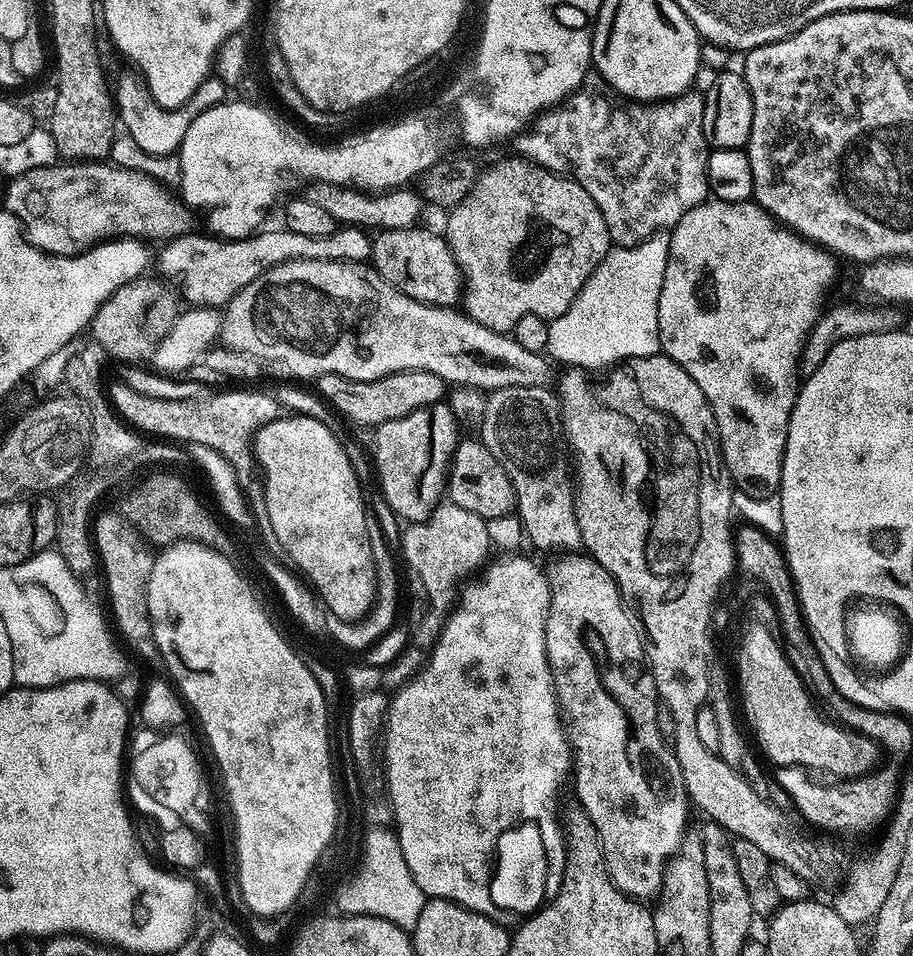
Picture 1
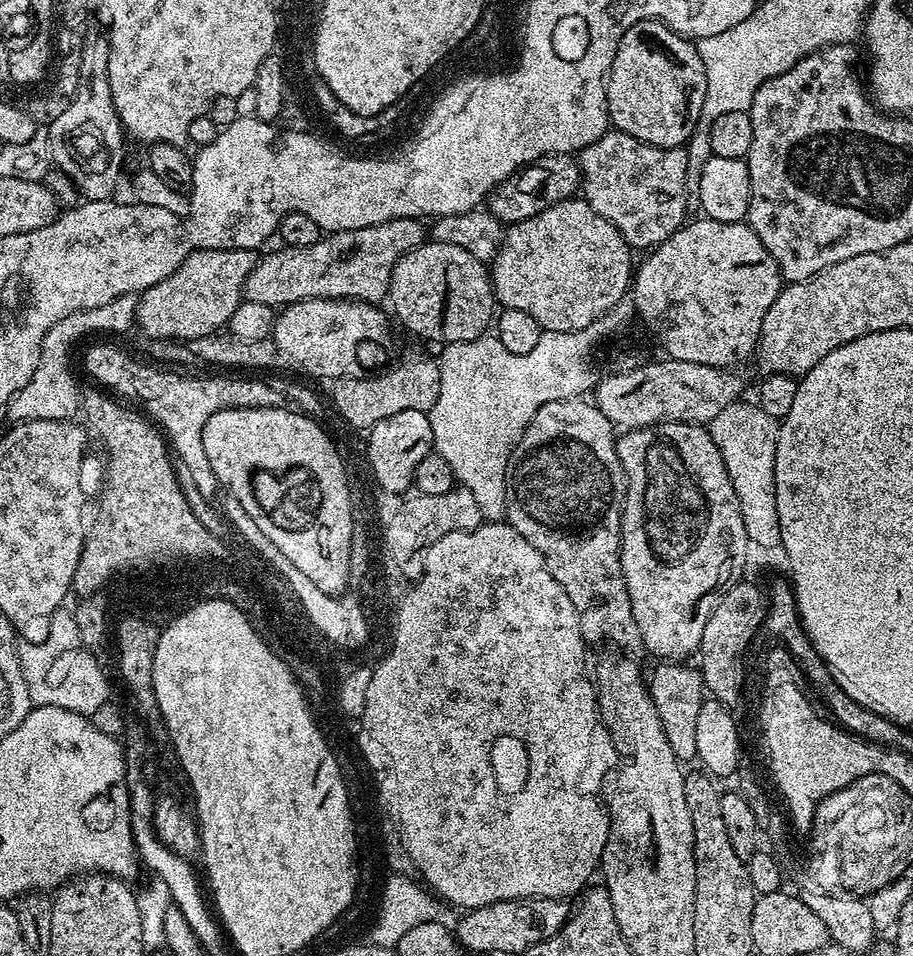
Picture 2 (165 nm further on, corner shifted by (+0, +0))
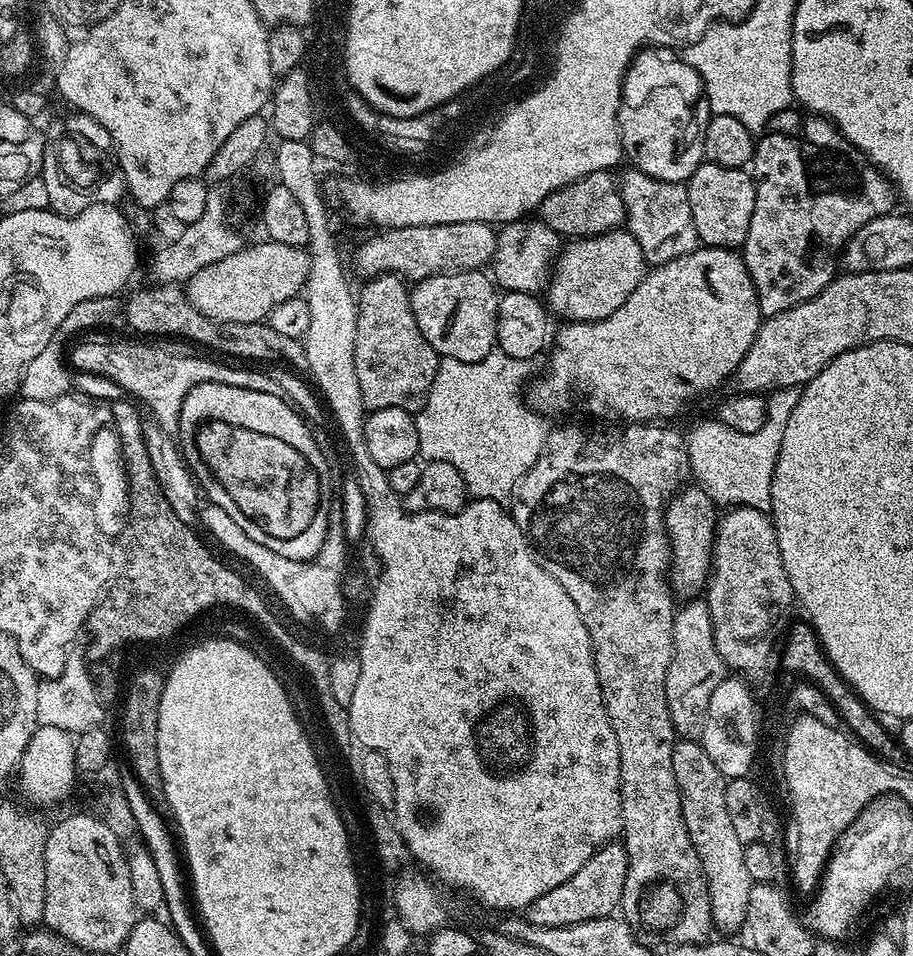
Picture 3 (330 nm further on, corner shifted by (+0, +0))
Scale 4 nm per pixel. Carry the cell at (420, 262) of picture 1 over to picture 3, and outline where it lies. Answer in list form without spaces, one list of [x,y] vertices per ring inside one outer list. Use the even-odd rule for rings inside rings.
[[[480,270],[439,272],[436,276],[415,281],[411,294],[414,322],[418,322],[423,337],[439,357],[458,362],[478,362],[496,348],[501,293],[491,275]]]

